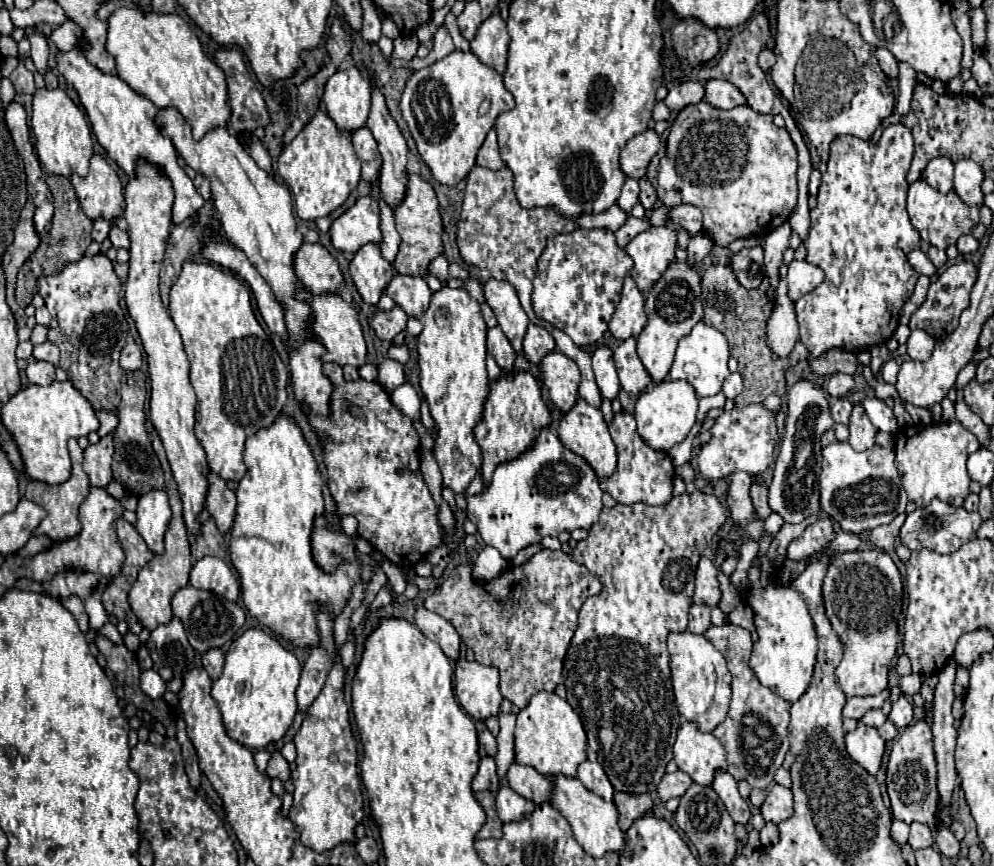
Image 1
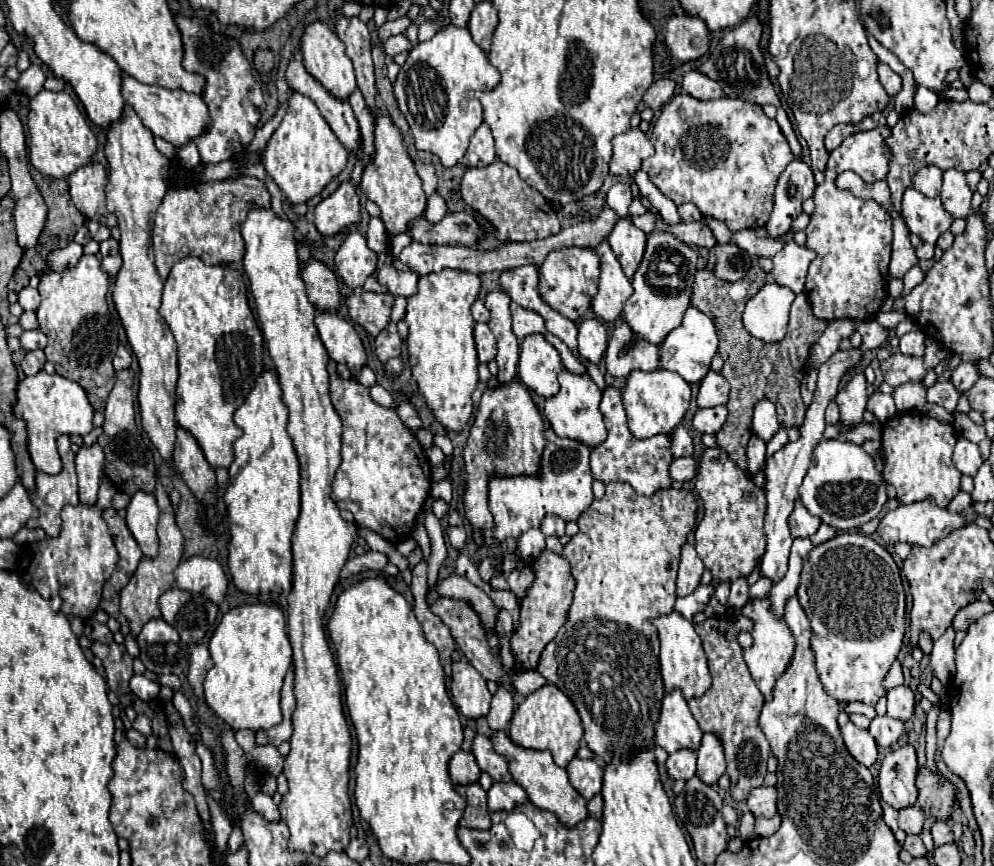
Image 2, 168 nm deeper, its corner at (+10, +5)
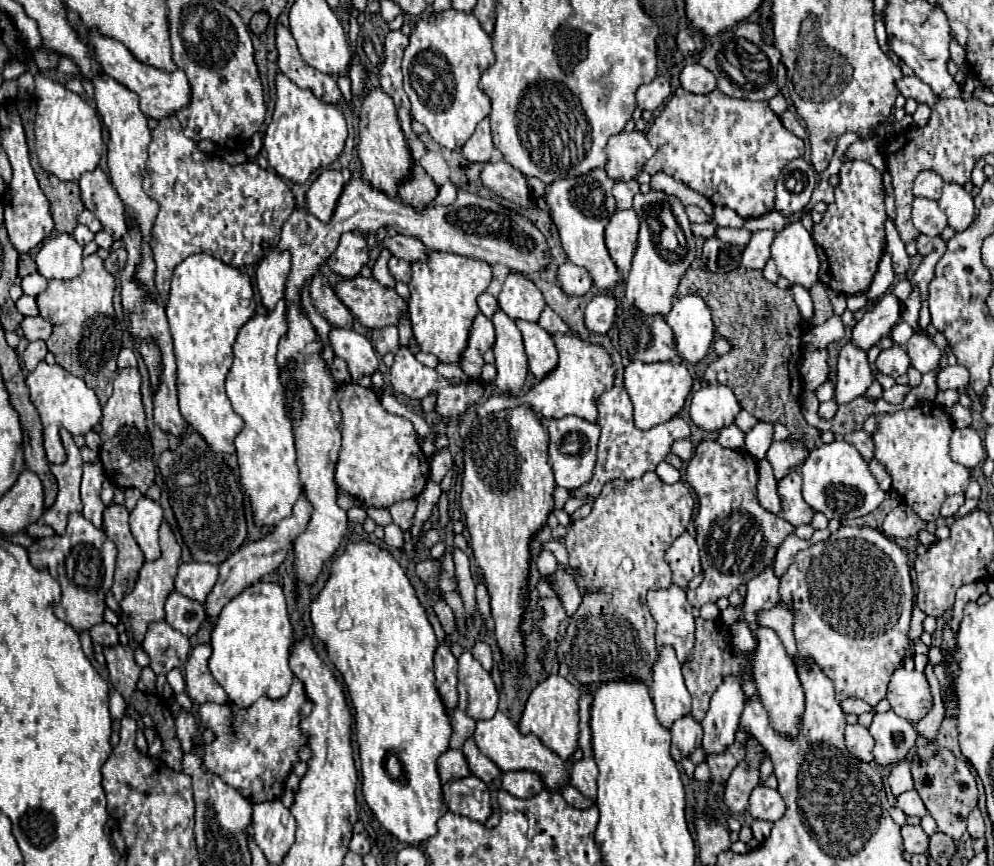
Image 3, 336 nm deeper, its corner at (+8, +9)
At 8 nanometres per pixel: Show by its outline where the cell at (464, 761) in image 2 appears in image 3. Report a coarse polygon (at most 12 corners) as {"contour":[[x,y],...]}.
{"contour":[[448,749],[438,759],[442,783],[470,775],[460,749]]}

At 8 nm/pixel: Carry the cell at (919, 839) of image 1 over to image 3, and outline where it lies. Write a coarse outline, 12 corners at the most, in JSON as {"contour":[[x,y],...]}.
{"contour":[[916,793],[898,797],[898,807],[906,815],[924,817],[926,807]]}

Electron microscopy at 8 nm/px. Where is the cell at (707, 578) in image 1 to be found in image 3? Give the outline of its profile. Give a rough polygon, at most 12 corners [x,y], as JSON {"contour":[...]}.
{"contour":[[690,533],[666,551],[672,583],[686,589],[702,571],[698,545]]}

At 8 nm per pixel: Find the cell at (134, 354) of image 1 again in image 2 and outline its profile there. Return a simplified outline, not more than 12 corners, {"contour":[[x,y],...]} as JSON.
{"contour":[[118,347],[114,355],[114,369],[130,367],[132,355],[126,347]]}

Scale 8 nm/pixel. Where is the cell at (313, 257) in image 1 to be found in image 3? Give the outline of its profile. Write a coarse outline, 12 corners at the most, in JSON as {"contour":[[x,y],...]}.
{"contour":[[320,271],[310,281],[316,311],[334,327],[352,323],[352,313]]}

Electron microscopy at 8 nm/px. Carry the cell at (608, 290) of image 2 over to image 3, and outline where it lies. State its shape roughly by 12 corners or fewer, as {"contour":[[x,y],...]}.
{"contour":[[604,169],[544,197],[568,259],[602,293],[622,275],[604,241],[616,211]]}

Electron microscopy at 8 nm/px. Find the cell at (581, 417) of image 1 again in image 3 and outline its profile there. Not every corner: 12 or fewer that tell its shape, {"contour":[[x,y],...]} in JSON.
{"contour":[[556,333],[558,367],[524,397],[490,397],[484,417],[526,403],[544,419],[596,423],[614,383],[610,355]]}

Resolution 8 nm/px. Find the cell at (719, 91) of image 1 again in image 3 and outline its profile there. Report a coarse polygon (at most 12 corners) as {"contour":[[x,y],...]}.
{"contour":[[698,63],[686,65],[680,83],[690,93],[716,89],[714,73]]}

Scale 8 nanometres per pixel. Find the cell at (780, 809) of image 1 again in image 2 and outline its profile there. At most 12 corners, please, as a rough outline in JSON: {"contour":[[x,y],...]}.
{"contour":[[756,787],[746,805],[754,817],[776,815],[776,789]]}

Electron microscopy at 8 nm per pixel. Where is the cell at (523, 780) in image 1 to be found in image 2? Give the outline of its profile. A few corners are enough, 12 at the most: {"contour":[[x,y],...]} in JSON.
{"contour":[[474,737],[472,755],[494,781],[512,781],[506,759],[488,737]]}

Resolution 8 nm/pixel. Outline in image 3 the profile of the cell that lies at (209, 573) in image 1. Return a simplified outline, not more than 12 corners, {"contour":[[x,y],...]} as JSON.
{"contour":[[218,565],[178,567],[176,591],[204,603],[218,581]]}

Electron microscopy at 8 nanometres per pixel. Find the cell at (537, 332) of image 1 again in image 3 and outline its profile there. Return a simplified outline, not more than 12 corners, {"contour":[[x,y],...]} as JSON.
{"contour":[[506,277],[498,305],[510,319],[532,323],[546,307],[538,287]]}

